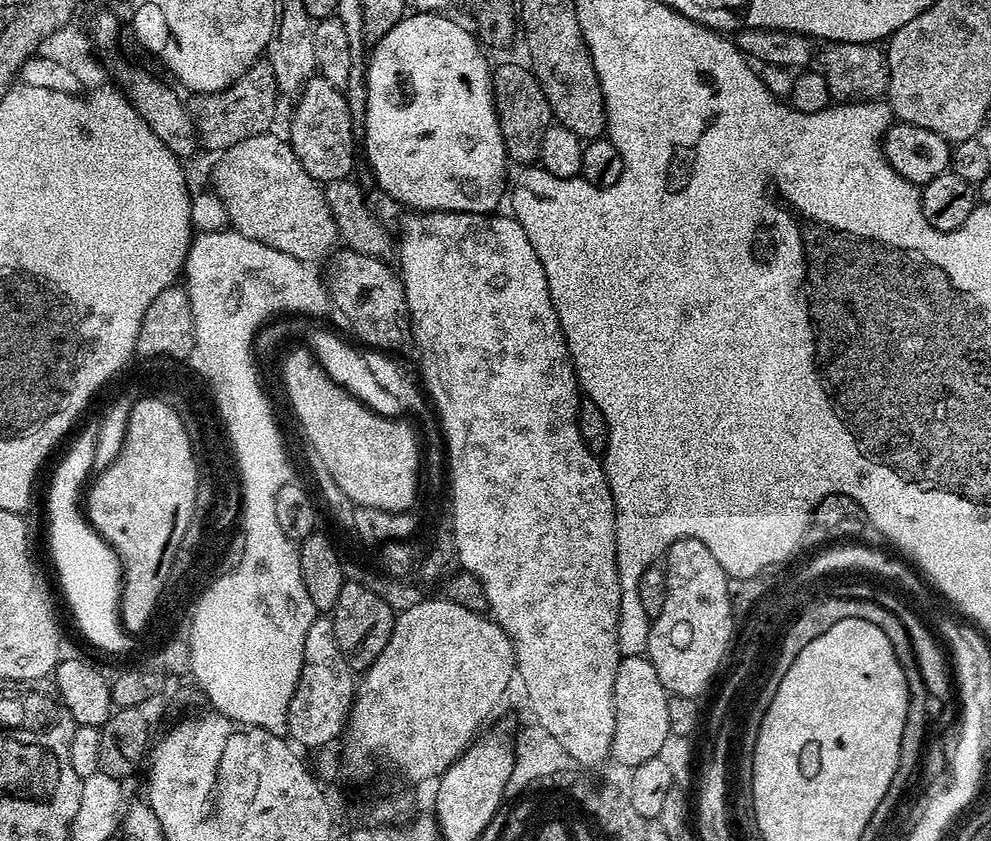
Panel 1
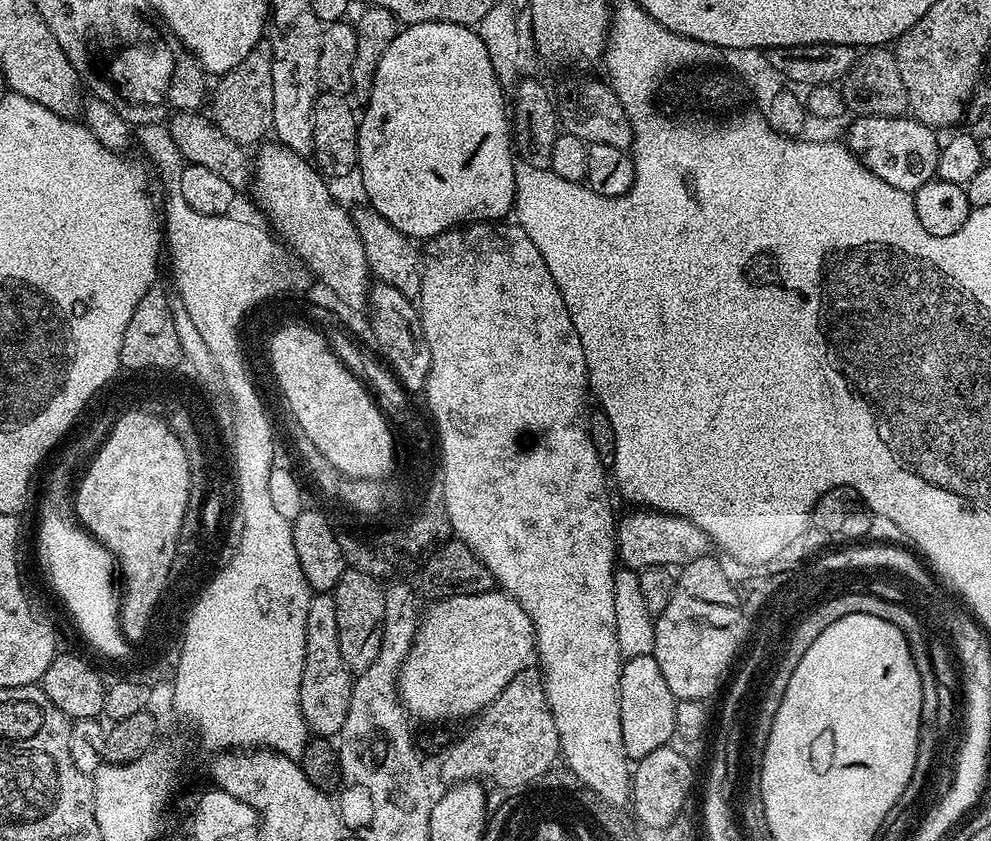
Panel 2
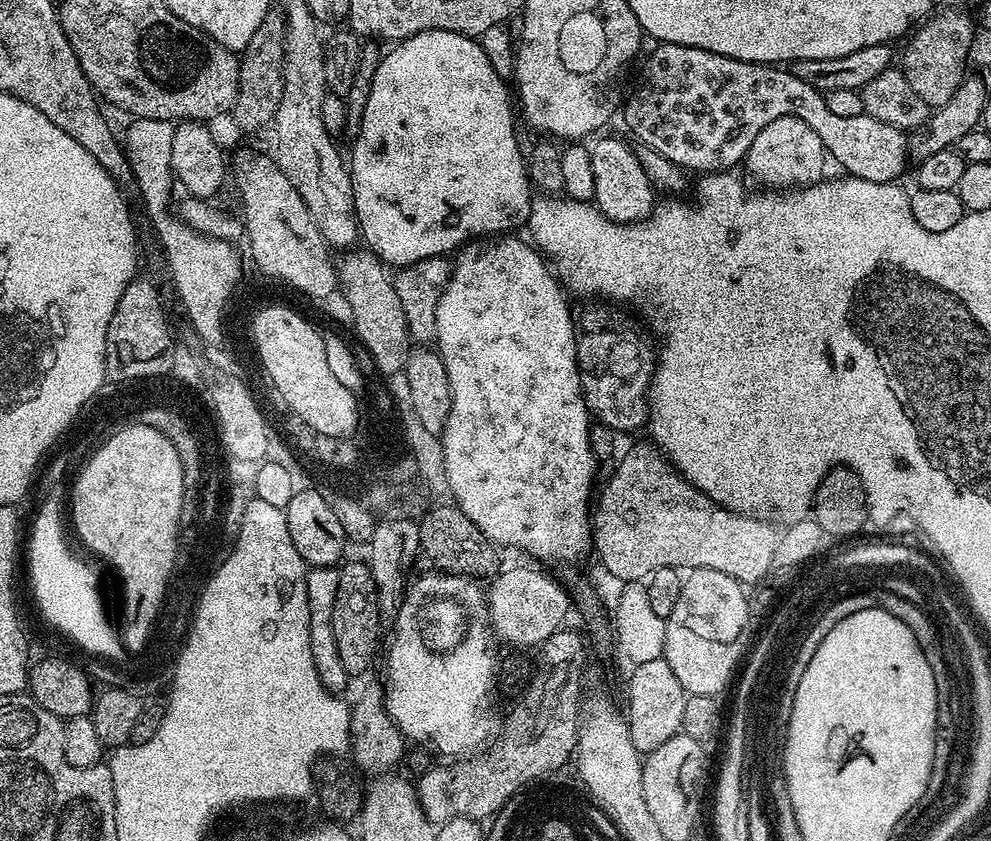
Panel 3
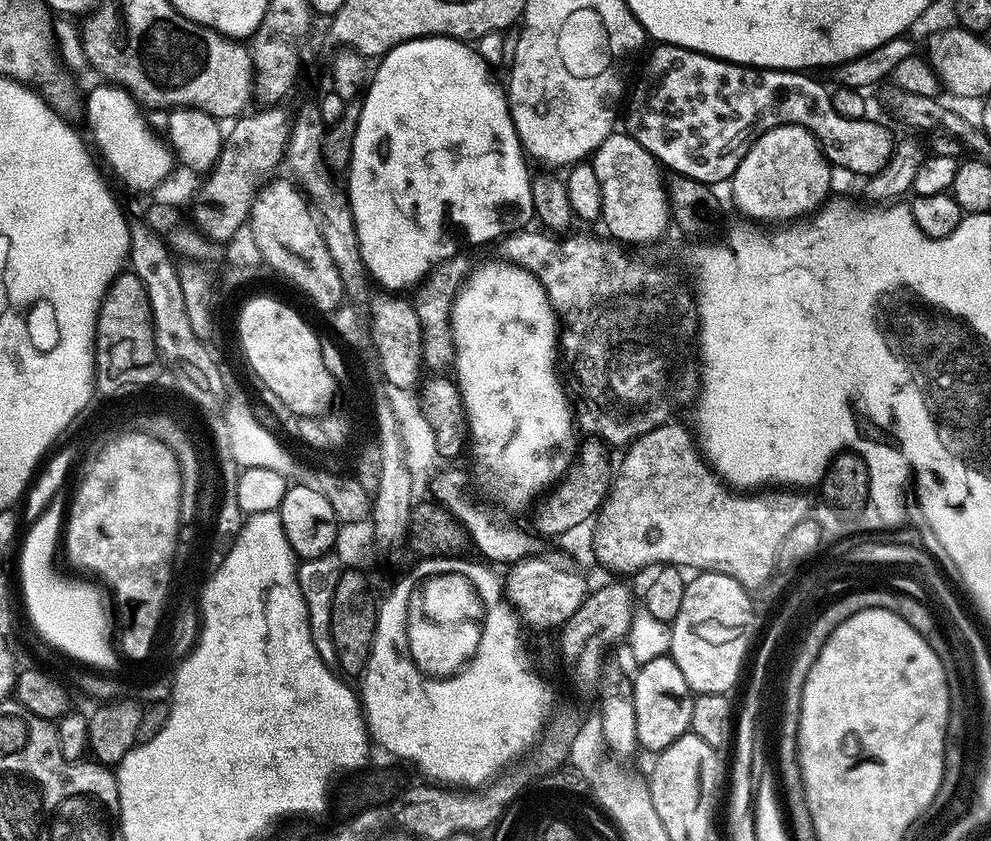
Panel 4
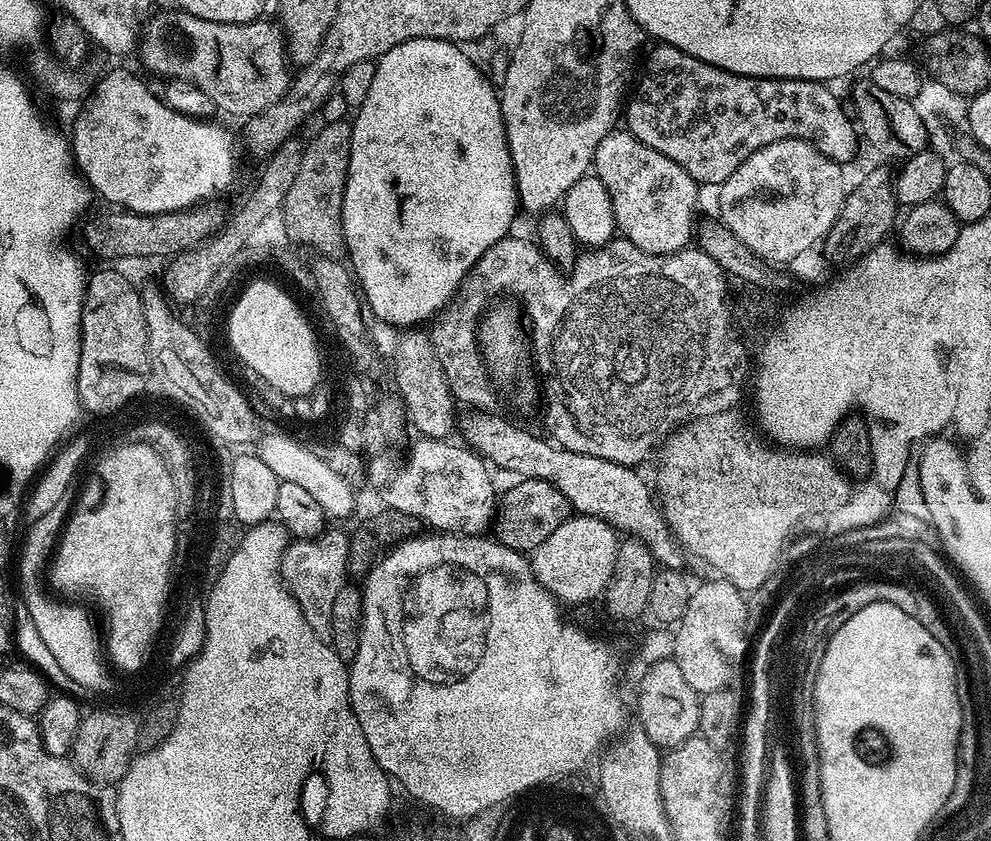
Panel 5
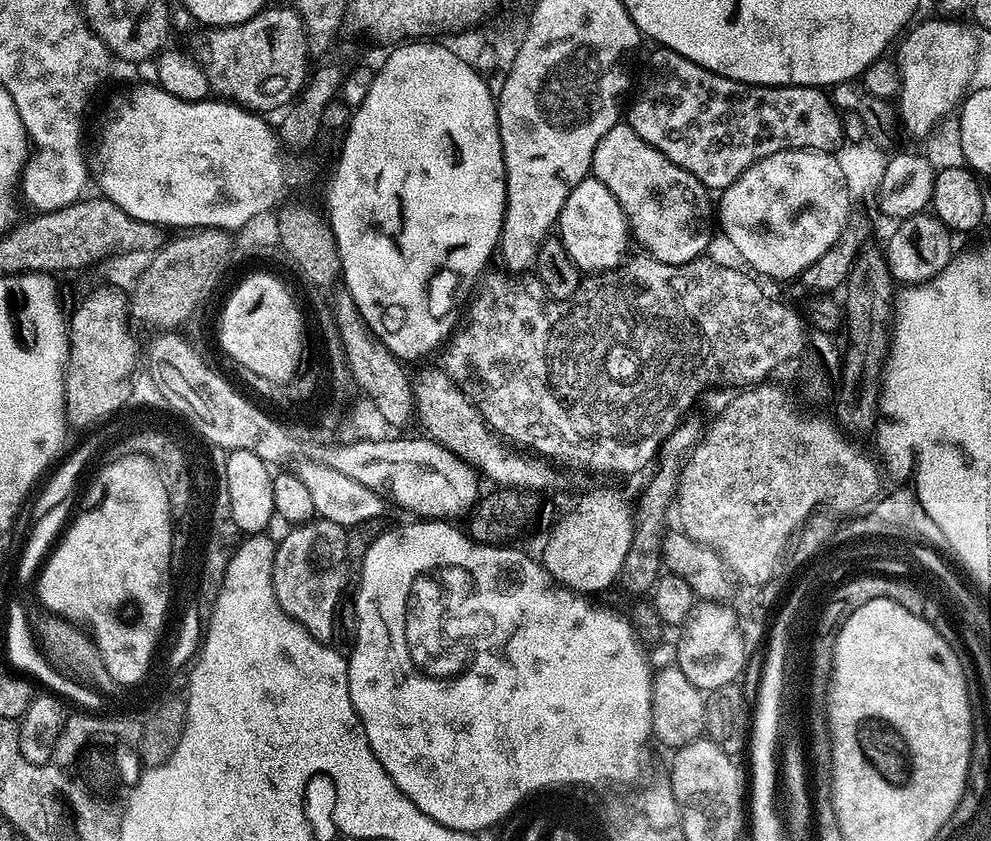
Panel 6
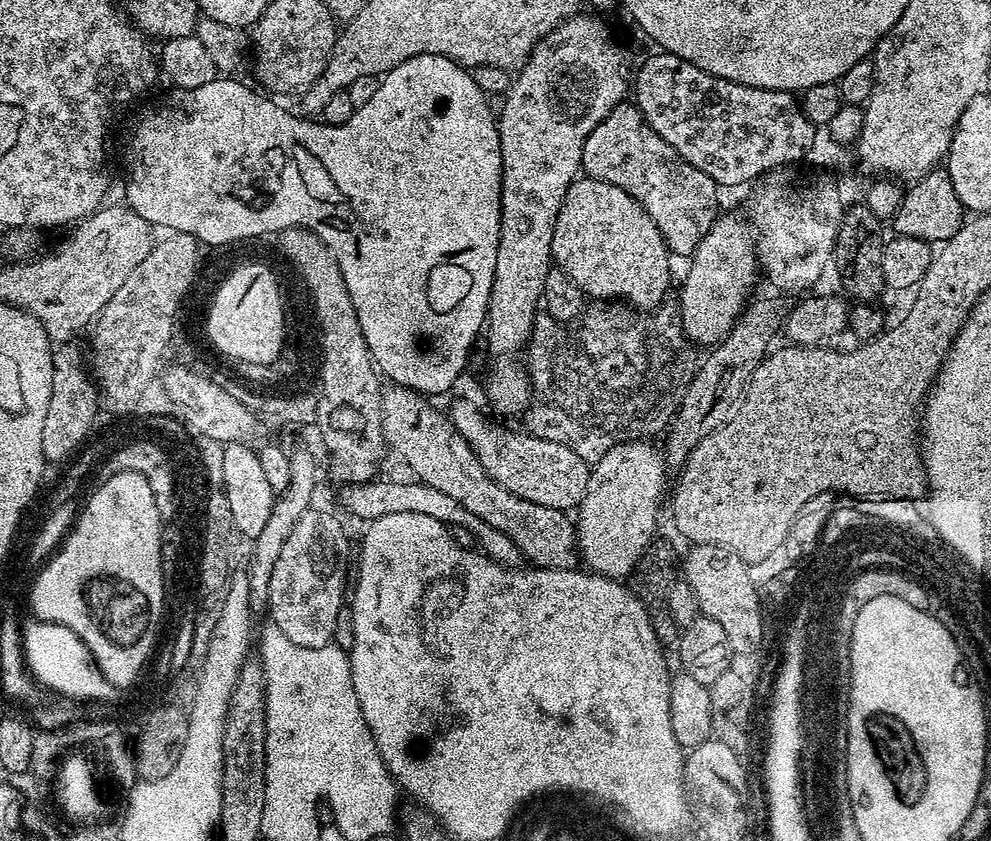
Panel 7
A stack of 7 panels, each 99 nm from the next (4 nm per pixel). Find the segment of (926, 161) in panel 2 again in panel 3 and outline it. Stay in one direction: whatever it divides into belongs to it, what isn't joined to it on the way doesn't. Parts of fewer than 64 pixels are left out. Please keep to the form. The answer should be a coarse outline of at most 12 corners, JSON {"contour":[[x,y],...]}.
{"contour":[[660,42],[623,101],[643,147],[735,169],[802,118],[847,175],[891,184],[904,130],[830,114],[791,70]]}

